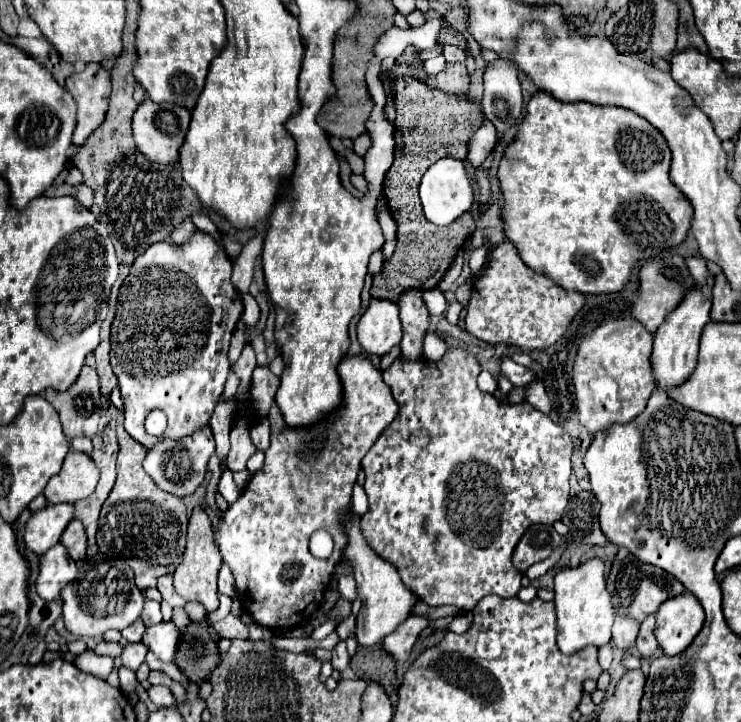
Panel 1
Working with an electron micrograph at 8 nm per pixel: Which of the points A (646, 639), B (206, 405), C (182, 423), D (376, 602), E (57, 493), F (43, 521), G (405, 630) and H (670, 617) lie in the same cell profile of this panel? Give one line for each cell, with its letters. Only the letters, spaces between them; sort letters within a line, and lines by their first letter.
A
B C
D
E
F
G
H

